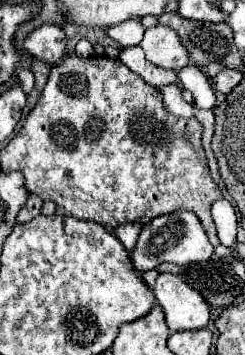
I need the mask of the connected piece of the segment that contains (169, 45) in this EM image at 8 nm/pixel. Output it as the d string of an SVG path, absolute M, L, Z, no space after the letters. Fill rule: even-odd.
M155 25L145 31L141 49L145 51L145 57L163 69L179 71L185 65L189 65L189 53L181 45L177 33L165 25Z

